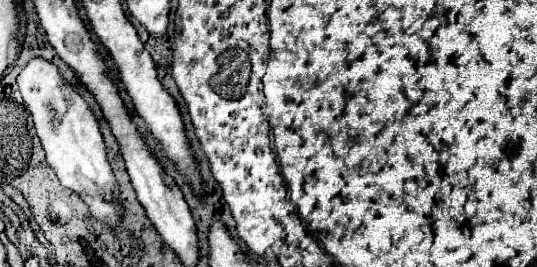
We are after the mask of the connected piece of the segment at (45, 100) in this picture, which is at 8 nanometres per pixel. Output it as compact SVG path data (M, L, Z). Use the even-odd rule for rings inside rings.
M33 57L23 67L17 77L17 85L33 117L37 137L41 139L41 145L45 149L47 163L55 169L61 185L79 193L95 219L103 221L111 229L117 229L123 215L123 207L119 203L113 203L119 195L117 181L105 155L99 121L95 119L85 99L73 89L73 85L69 85L61 77L57 65L43 57Z

